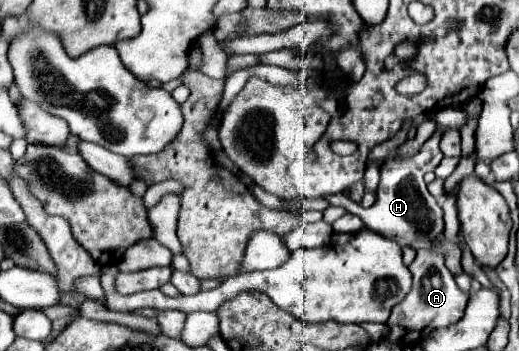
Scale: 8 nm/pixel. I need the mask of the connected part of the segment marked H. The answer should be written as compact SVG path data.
M439 127L433 133L433 137L423 143L423 147L417 151L417 155L411 155L405 159L389 157L381 165L381 179L379 179L379 185L375 191L375 203L369 209L361 209L357 203L349 201L347 197L341 197L341 195L329 195L325 199L331 205L339 205L339 207L343 205L349 213L359 215L369 229L395 239L401 247L405 247L405 245L415 247L415 249L431 247L429 241L443 231L443 223L441 223L443 211L441 211L439 203L421 203L421 179L427 171L433 171L443 159L443 153L439 151L439 141L441 141L443 131L445 129Z

